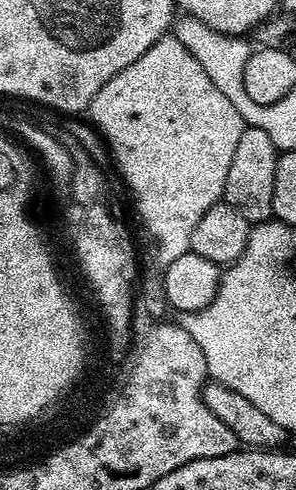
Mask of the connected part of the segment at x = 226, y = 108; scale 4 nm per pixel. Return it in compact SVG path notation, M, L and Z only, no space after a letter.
M173 33L163 35L160 41L156 41L156 45L152 45L152 49L148 49L148 53L136 57L136 61L132 61L132 65L128 65L128 69L120 69L120 73L116 73L116 77L112 77L112 81L108 81L108 85L104 85L104 89L100 89L100 93L96 93L96 97L92 97L88 108L88 119L101 132L112 156L113 166L115 168L118 166L118 171L122 174L122 179L126 182L131 197L134 198L134 207L138 210L143 225L150 230L155 245L158 246L159 264L163 268L172 265L172 261L184 257L184 253L191 250L192 229L196 229L200 217L204 217L204 213L208 213L208 209L212 209L212 205L216 205L222 199L224 181L228 177L228 165L232 165L232 157L236 154L236 145L240 142L240 133L244 133L246 122L242 120L240 113L236 113L236 105L232 105L232 101L228 101L228 97L224 97L224 93L220 93L220 89L216 89L216 85L212 85L212 81L205 75L204 69L200 69L196 57L192 57L192 53L188 53L188 49L184 49L184 45L180 45L180 41L176 41Z

